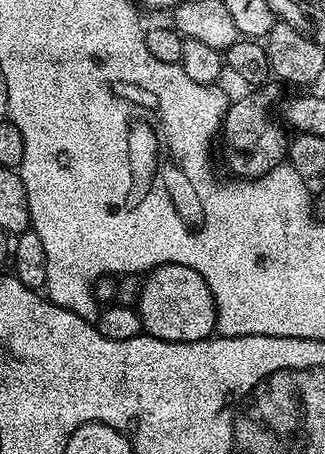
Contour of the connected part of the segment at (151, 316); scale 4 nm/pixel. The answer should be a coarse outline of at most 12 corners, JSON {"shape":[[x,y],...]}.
{"shape":[[158,264],[135,307],[167,342],[208,340],[217,304],[191,266]]}

